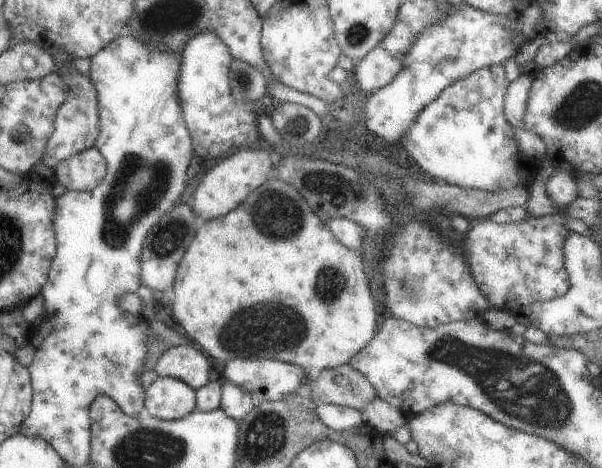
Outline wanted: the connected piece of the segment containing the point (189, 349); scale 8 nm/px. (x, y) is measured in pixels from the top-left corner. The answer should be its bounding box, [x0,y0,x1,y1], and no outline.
[152,345,209,391]

